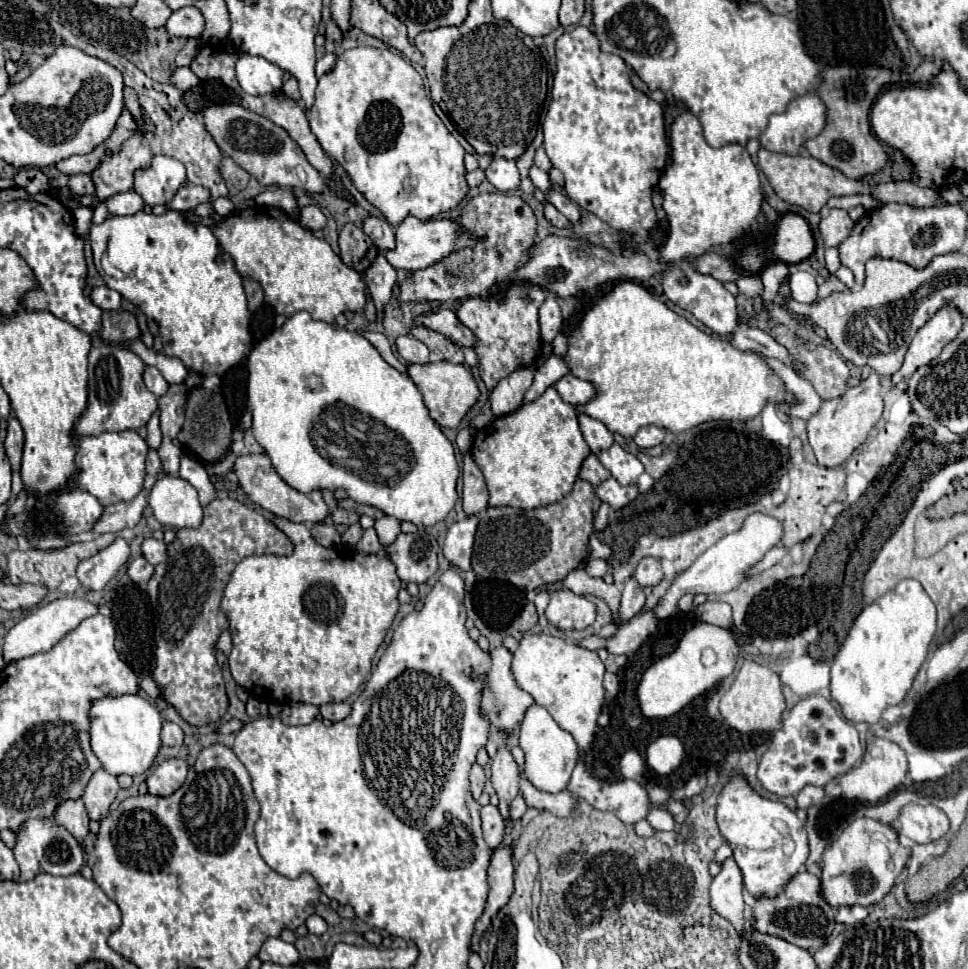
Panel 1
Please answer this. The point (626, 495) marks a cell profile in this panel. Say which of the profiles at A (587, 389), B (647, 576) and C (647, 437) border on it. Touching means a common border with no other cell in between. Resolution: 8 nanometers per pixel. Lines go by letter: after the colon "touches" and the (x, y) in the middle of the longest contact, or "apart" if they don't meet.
A: apart
B: apart
C: apart

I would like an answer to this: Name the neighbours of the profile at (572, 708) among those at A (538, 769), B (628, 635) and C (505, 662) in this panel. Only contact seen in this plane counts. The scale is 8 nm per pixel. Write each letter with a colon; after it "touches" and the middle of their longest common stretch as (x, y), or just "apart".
A: touches (558, 724)
B: touches (586, 648)
C: touches (517, 681)

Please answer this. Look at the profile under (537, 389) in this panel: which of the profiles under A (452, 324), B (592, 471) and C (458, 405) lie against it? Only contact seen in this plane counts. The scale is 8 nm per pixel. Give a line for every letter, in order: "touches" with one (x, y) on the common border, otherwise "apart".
A: apart
B: apart
C: apart

